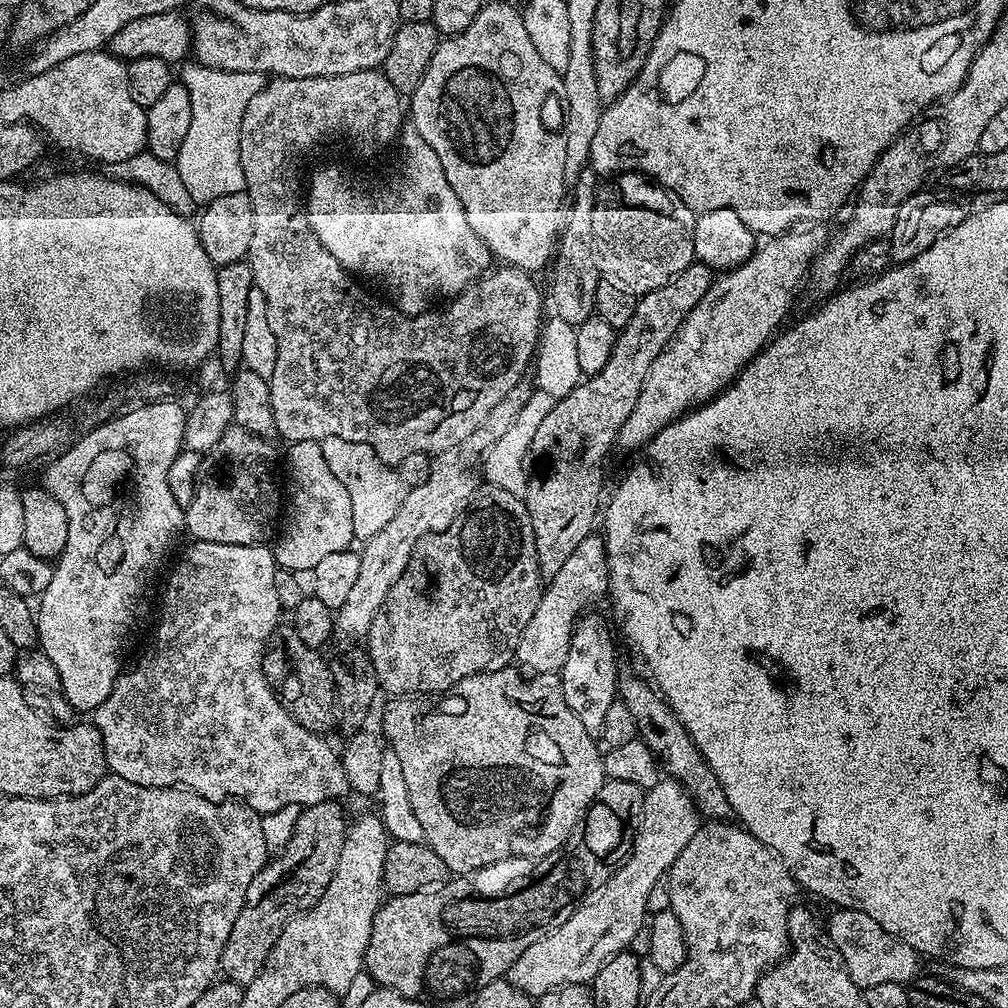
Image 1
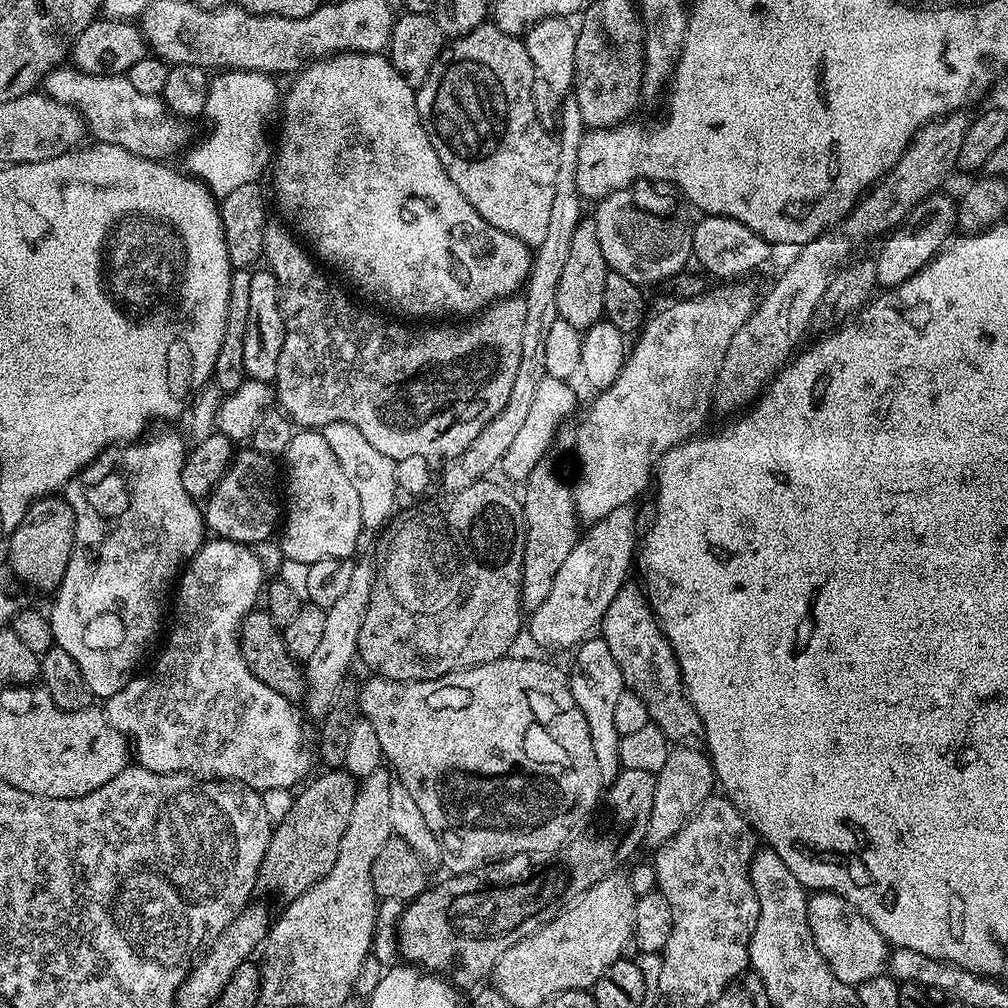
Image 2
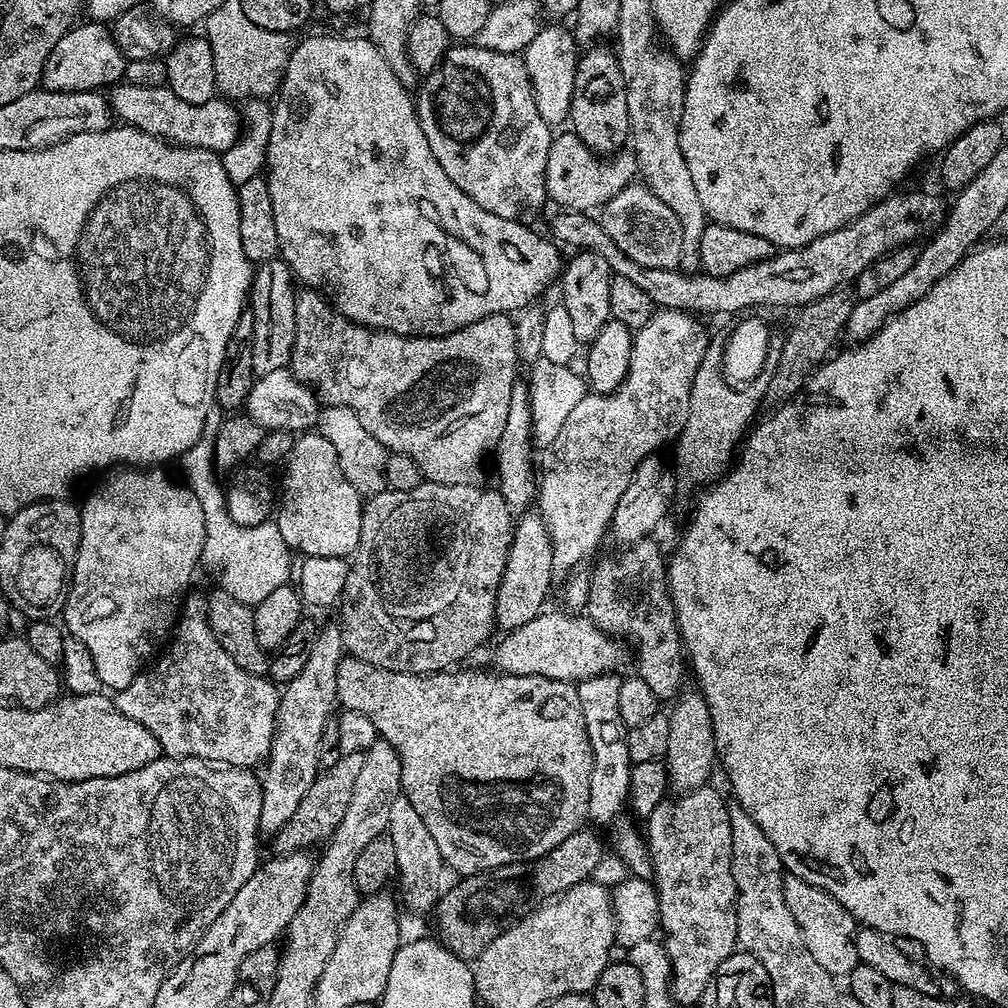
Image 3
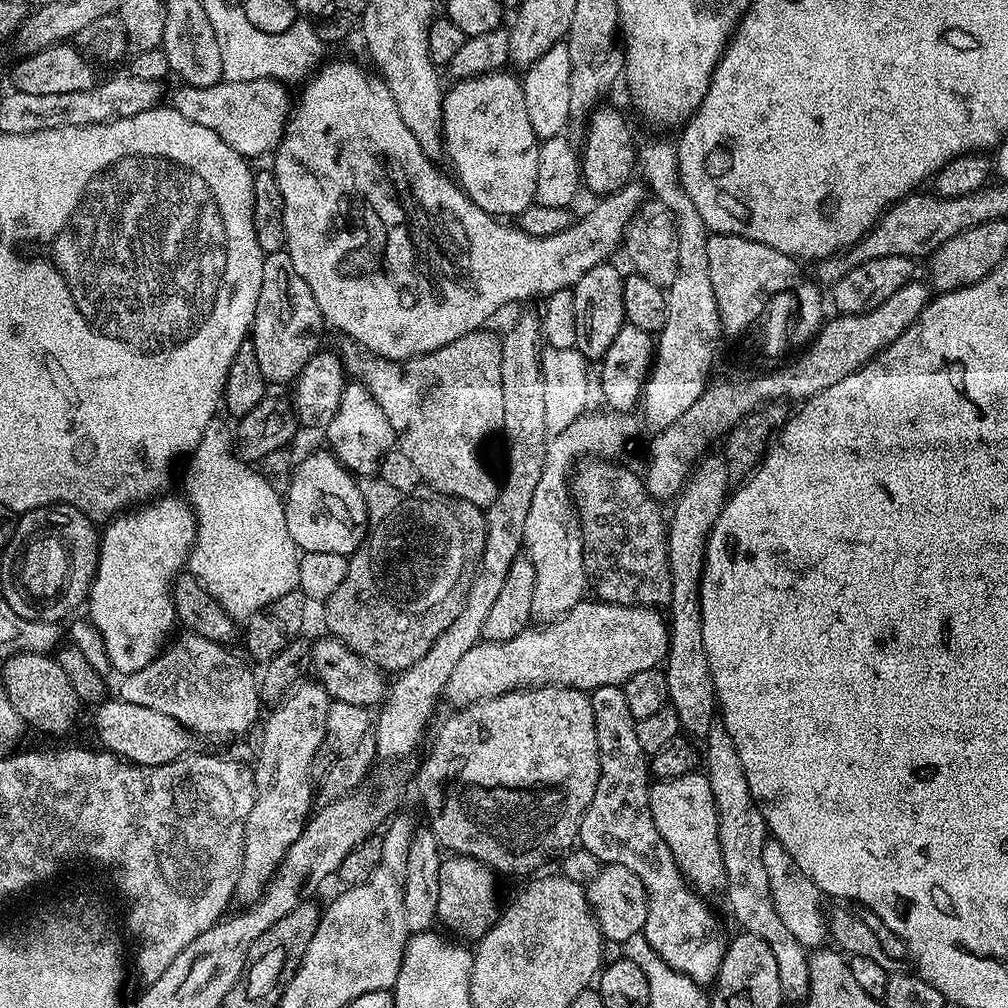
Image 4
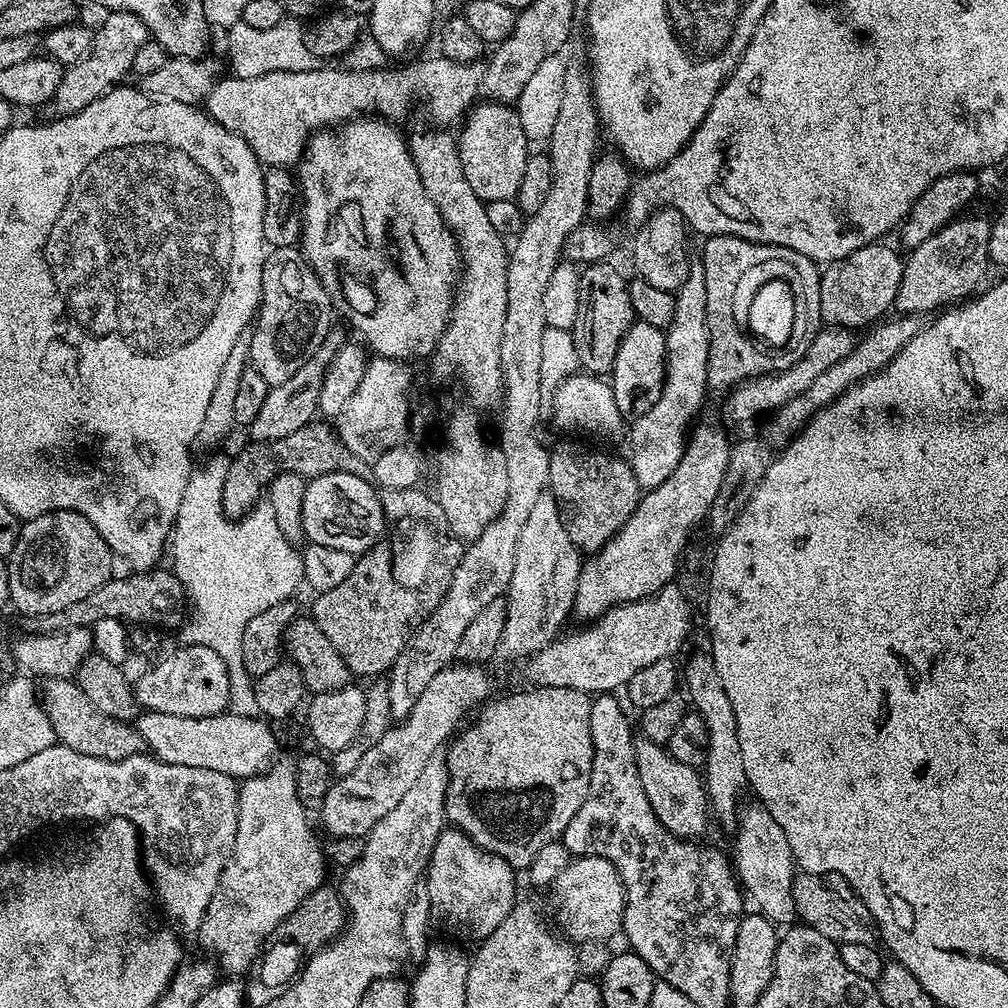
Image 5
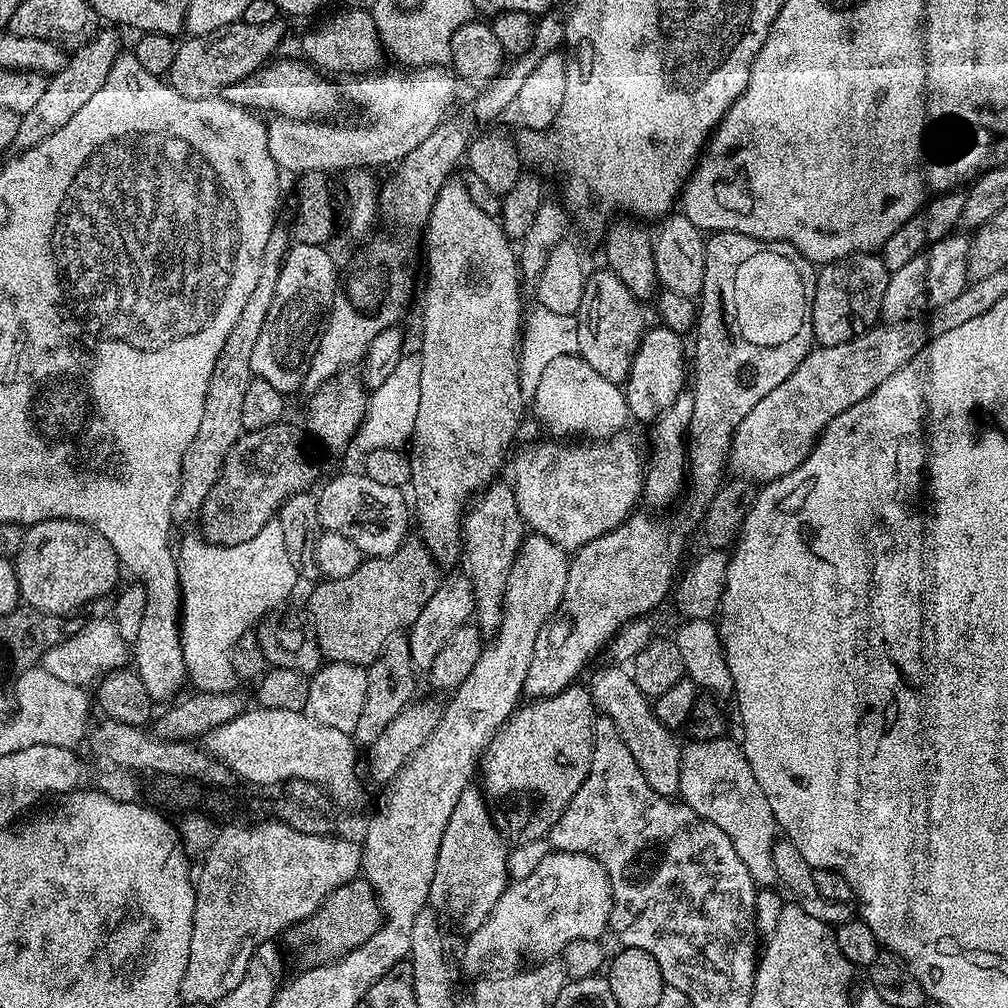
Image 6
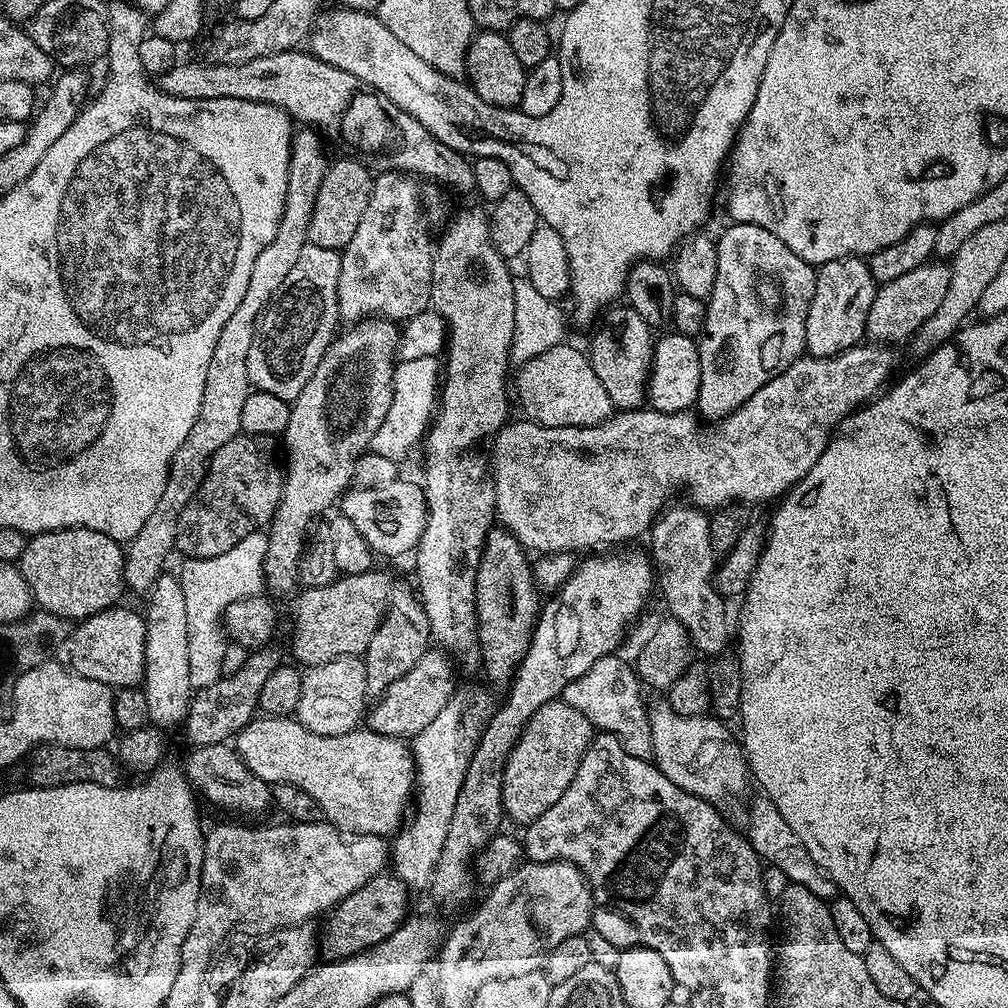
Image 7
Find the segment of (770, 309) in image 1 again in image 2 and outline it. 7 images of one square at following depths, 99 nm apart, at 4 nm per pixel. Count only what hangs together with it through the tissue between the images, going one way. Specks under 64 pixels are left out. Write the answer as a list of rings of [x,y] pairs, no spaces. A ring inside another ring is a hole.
[[[740,282],[737,284],[740,284],[738,286],[734,286],[735,284],[729,285],[729,286],[724,286],[721,288],[724,288],[720,291],[717,292],[716,296],[704,296],[705,294],[700,294],[697,295],[695,298],[680,298],[677,299],[675,302],[677,304],[672,304],[669,306],[669,308],[664,308],[661,310],[660,313],[657,314],[656,317],[649,319],[647,323],[645,323],[642,331],[635,337],[636,340],[636,345],[633,346],[631,345],[630,351],[627,353],[624,365],[622,366],[622,370],[618,374],[618,378],[615,380],[613,384],[609,386],[609,388],[602,388],[599,389],[595,393],[596,396],[592,400],[592,405],[589,406],[588,409],[585,410],[584,412],[584,417],[581,418],[580,420],[580,425],[577,426],[576,428],[576,464],[580,469],[577,470],[576,472],[576,484],[574,483],[574,487],[572,488],[572,497],[574,498],[574,502],[576,503],[576,515],[579,517],[581,521],[588,520],[587,522],[595,522],[597,520],[601,520],[602,518],[606,518],[606,514],[610,514],[610,510],[618,510],[618,506],[624,506],[626,504],[632,504],[633,501],[635,501],[635,496],[640,496],[644,492],[644,487],[647,486],[649,487],[650,481],[653,479],[654,476],[654,469],[659,465],[660,459],[664,457],[664,455],[667,454],[670,449],[673,448],[676,444],[682,443],[684,440],[691,440],[693,436],[697,435],[701,431],[700,428],[704,424],[704,419],[707,418],[708,416],[708,408],[710,412],[710,405],[713,403],[714,400],[714,389],[716,387],[716,376],[720,372],[720,361],[723,360],[724,355],[726,354],[726,350],[730,346],[730,338],[734,338],[734,334],[736,333],[736,329],[740,328],[743,324],[745,324],[748,319],[750,318],[750,314],[753,312],[753,310],[756,309],[756,305],[758,303],[758,296],[755,296],[754,293],[752,293],[752,288],[748,284],[744,284],[748,282]]]

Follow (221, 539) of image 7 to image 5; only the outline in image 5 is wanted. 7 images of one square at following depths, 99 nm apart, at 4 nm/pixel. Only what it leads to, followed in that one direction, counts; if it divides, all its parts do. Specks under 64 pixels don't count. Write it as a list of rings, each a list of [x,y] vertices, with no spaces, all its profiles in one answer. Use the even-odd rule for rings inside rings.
[[[317,418],[312,420],[303,428],[294,431],[286,438],[280,438],[271,442],[251,441],[249,445],[230,460],[229,470],[227,472],[223,488],[223,510],[224,514],[231,519],[237,519],[250,511],[254,505],[261,501],[263,494],[267,491],[268,485],[278,472],[298,472],[304,479],[320,477],[326,473],[350,473],[354,477],[360,477],[366,481],[373,481],[373,470],[371,463],[353,454],[347,449],[346,444],[342,442],[340,436],[336,434],[335,427],[326,420]]]

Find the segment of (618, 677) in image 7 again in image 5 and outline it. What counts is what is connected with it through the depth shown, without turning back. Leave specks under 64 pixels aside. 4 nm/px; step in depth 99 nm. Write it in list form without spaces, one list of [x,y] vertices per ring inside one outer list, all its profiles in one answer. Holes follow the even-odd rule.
[[[640,738],[636,740],[636,765],[638,778],[642,778],[642,790],[650,798],[654,814],[674,835],[681,838],[700,838],[710,820],[710,805],[706,780],[697,769],[678,762],[663,744]]]

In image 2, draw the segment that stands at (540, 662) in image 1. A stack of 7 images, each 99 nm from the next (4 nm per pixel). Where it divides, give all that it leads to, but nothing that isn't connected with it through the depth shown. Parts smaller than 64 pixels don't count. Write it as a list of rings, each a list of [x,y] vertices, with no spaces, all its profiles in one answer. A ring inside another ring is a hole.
[[[632,504],[618,506],[618,510],[610,510],[606,518],[595,521],[592,528],[583,533],[577,539],[574,550],[566,557],[566,562],[562,562],[562,567],[558,569],[558,574],[554,574],[554,586],[550,586],[550,594],[546,594],[546,602],[538,606],[531,613],[532,621],[527,621],[526,632],[532,635],[532,640],[536,644],[541,644],[544,648],[569,648],[575,649],[584,643],[599,629],[600,619],[606,614],[606,606],[614,600],[618,590],[623,588],[629,579],[628,567],[633,567],[634,557],[638,552],[638,532],[636,536],[636,512]]]

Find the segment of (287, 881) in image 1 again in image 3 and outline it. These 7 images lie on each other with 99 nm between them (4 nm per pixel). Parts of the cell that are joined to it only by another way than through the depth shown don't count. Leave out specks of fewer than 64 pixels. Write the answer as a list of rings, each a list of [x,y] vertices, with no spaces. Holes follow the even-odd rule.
[[[363,752],[354,754],[342,754],[334,766],[323,769],[317,775],[316,781],[306,790],[306,798],[298,806],[294,818],[282,826],[282,830],[275,833],[275,851],[280,854],[299,852],[301,850],[312,850],[323,845],[325,841],[332,837],[338,822],[342,822],[342,817],[346,815],[346,810],[350,806],[350,798],[354,794],[354,786],[358,779],[358,774],[362,770],[364,761]]]

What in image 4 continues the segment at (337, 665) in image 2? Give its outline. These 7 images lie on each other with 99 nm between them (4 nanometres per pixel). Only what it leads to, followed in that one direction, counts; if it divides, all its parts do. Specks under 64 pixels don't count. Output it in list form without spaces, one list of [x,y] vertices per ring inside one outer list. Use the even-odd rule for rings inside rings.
[[[301,682],[296,689],[284,697],[279,704],[271,709],[272,712],[263,721],[264,733],[260,736],[260,753],[256,756],[254,771],[256,774],[256,797],[254,806],[250,809],[250,818],[246,818],[246,830],[244,831],[244,861],[238,878],[235,899],[241,900],[241,905],[247,906],[256,903],[260,895],[264,893],[266,885],[272,881],[272,875],[276,867],[282,862],[286,850],[298,842],[298,834],[302,834],[304,825],[310,819],[310,813],[314,808],[314,776],[312,772],[316,768],[316,756],[320,749],[325,747],[328,727],[328,706],[330,697],[323,684],[319,682]]]

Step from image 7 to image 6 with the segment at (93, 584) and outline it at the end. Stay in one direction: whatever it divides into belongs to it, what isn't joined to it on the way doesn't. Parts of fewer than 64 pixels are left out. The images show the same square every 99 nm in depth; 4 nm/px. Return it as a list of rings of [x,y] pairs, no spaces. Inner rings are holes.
[[[43,520],[27,525],[22,538],[22,550],[18,550],[14,563],[21,601],[27,607],[39,608],[41,612],[49,612],[58,617],[79,613],[83,604],[85,607],[98,598],[108,596],[122,573],[118,554],[114,554],[114,546],[110,546],[110,542],[106,542],[98,530],[77,520]]]

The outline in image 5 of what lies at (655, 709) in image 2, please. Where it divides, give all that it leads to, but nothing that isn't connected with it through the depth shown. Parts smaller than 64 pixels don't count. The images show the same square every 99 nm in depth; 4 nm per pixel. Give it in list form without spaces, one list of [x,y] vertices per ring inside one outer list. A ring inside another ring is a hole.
[[[576,438],[564,440],[551,445],[548,454],[548,488],[557,501],[565,505],[572,504],[572,513],[567,513],[566,523],[576,547],[581,553],[595,554],[634,514],[639,506],[642,489],[627,459],[619,460],[616,456],[595,452],[579,444]]]

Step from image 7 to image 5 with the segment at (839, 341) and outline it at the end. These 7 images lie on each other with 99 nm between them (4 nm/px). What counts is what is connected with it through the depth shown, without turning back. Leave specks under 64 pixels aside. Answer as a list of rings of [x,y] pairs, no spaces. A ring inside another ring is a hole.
[[[877,242],[867,244],[846,258],[833,260],[820,276],[820,298],[818,294],[818,312],[824,315],[823,323],[833,328],[867,329],[893,311],[898,286],[902,282],[905,257],[895,247]]]

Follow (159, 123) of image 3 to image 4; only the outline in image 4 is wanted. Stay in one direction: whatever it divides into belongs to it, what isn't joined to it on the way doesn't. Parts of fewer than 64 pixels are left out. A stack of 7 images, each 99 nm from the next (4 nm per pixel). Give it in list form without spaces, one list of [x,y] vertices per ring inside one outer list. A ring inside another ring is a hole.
[[[222,79],[220,83],[205,88],[180,86],[170,96],[171,107],[176,108],[182,118],[190,118],[190,122],[198,122],[198,126],[206,126],[206,130],[214,130],[226,146],[230,146],[245,158],[252,156],[267,157],[280,145],[284,127],[288,125],[290,115],[290,96],[283,83],[276,79],[232,82]]]

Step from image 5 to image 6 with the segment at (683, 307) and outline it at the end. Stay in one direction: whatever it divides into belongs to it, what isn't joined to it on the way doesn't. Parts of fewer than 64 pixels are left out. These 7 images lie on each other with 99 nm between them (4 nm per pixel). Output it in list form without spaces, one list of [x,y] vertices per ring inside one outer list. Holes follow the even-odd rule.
[[[685,390],[674,398],[674,406],[670,406],[651,425],[652,456],[647,457],[644,470],[643,503],[652,510],[668,510],[679,501],[686,487],[686,465],[688,462],[688,423],[694,414],[694,398],[691,391]]]

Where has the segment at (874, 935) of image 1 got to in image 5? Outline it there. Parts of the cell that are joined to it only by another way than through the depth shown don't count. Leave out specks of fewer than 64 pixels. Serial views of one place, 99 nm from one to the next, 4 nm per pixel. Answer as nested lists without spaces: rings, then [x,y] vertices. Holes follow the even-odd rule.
[[[763,806],[755,807],[745,807],[739,817],[740,833],[736,836],[734,870],[751,903],[753,900],[757,904],[753,905],[760,915],[767,916],[777,926],[788,926],[798,916],[794,904],[794,878],[798,871],[796,860],[792,857],[790,842],[786,842],[786,834],[782,834],[782,826],[774,822]]]

